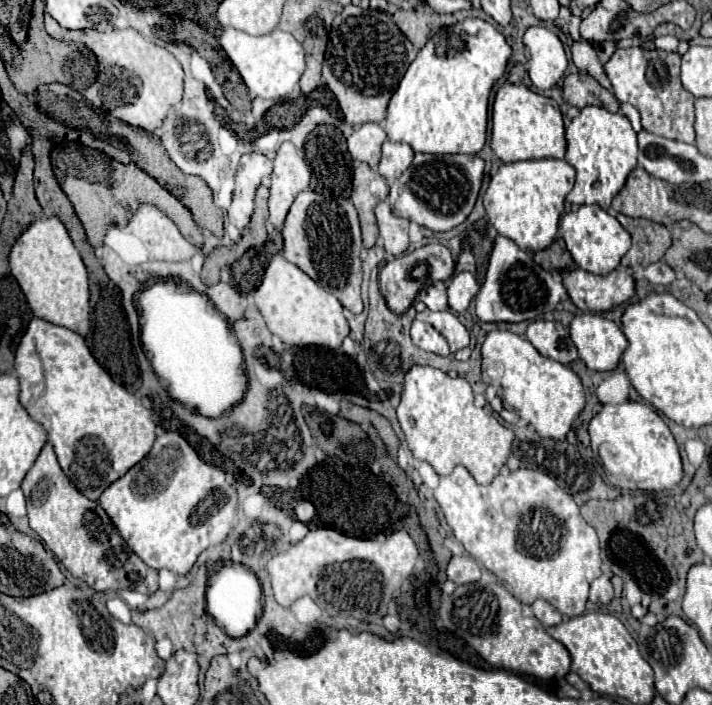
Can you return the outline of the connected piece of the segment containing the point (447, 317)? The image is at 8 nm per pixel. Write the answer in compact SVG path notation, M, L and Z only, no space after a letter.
M425 309L423 313L417 313L419 321L429 321L449 343L451 353L457 353L459 349L469 347L469 331L465 329L465 325L459 321L457 315L453 315L451 311L443 309L443 311L429 311Z

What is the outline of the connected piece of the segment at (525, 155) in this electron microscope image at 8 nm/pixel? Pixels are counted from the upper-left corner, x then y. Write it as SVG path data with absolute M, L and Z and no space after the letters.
M503 83L493 101L491 149L503 163L545 157L563 159L565 127L559 105L551 97L537 95L523 83Z

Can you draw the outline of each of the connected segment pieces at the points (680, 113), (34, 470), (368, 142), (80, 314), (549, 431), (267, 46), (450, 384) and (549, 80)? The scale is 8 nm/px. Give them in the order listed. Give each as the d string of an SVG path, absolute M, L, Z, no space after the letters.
M627 47L617 49L611 59L603 65L615 97L623 103L631 103L641 113L641 125L645 131L683 141L683 143L695 143L695 131L693 131L693 103L695 97L683 89L679 79L679 65L681 57L677 53L667 53L659 49L641 49L641 47Z
M49 441L25 475L21 489L27 497L31 529L43 539L45 547L53 551L55 557L71 571L71 575L83 579L95 591L133 589L145 595L157 591L157 571L129 549L103 507L97 501L83 497L69 483Z
M365 123L351 133L351 137L347 139L347 147L353 159L365 161L375 169L379 163L381 145L385 139L387 135L379 123Z
M57 217L35 219L13 243L9 253L11 275L21 285L29 307L39 319L73 329L79 335L89 333L89 283L87 271L67 229Z
M499 329L489 331L481 347L481 367L483 381L499 383L497 394L503 399L503 409L499 415L512 429L515 425L523 427L531 423L541 437L561 441L585 405L579 375L569 365L543 357L525 337L517 333Z
M225 29L219 37L219 43L221 43L223 51L227 53L227 57L231 59L231 63L235 65L235 69L239 71L239 75L243 77L251 97L258 97L252 100L251 109L257 122L263 118L272 105L284 101L290 96L289 93L295 89L295 85L299 83L299 77L305 69L303 47L291 33L281 31L281 29L275 29L263 37L253 37L243 31L237 31L237 29Z
M413 365L405 373L397 419L411 453L433 465L439 475L449 475L455 465L467 467L477 483L491 483L505 465L513 431L497 421L489 409L477 409L473 391L465 377L449 377L441 369Z
M529 27L523 35L527 71L537 89L557 85L567 69L567 57L561 39L545 27Z

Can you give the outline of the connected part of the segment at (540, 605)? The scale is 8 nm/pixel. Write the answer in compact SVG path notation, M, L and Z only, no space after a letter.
M537 599L533 605L531 605L535 617L545 625L545 627L551 627L551 625L557 625L563 621L563 615L549 603L549 601L543 601L543 599Z

